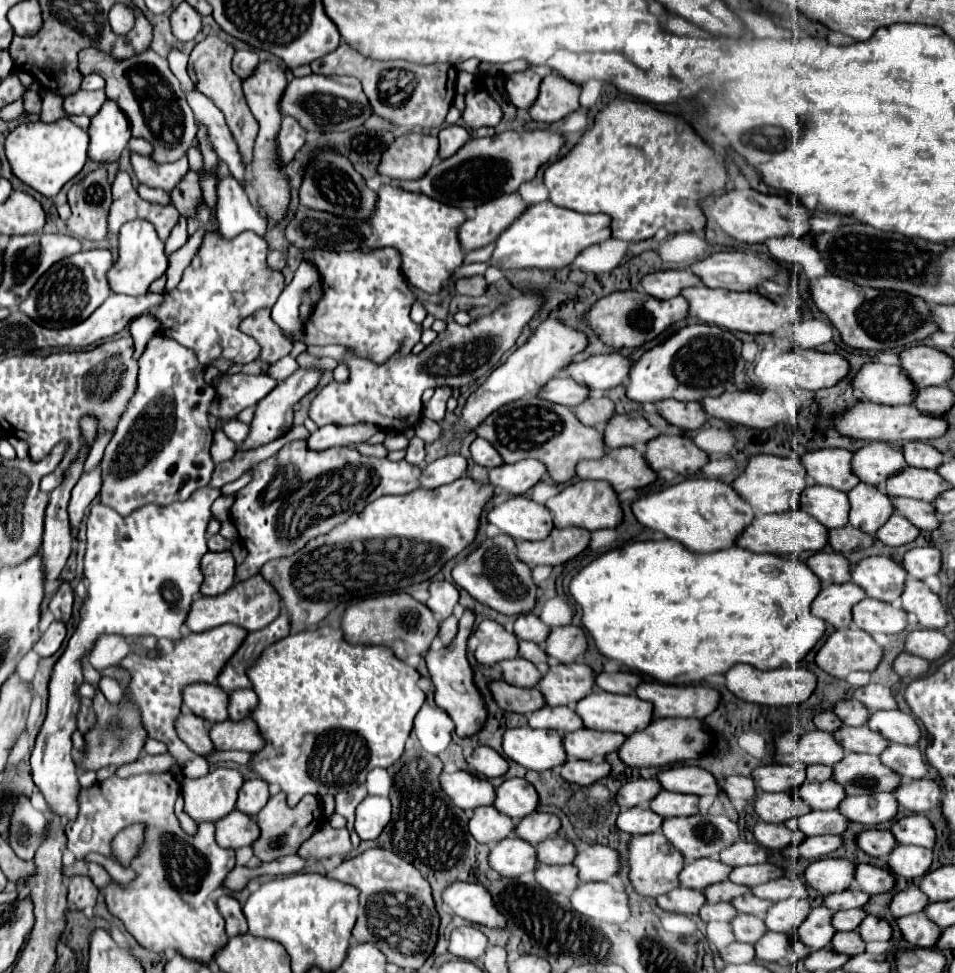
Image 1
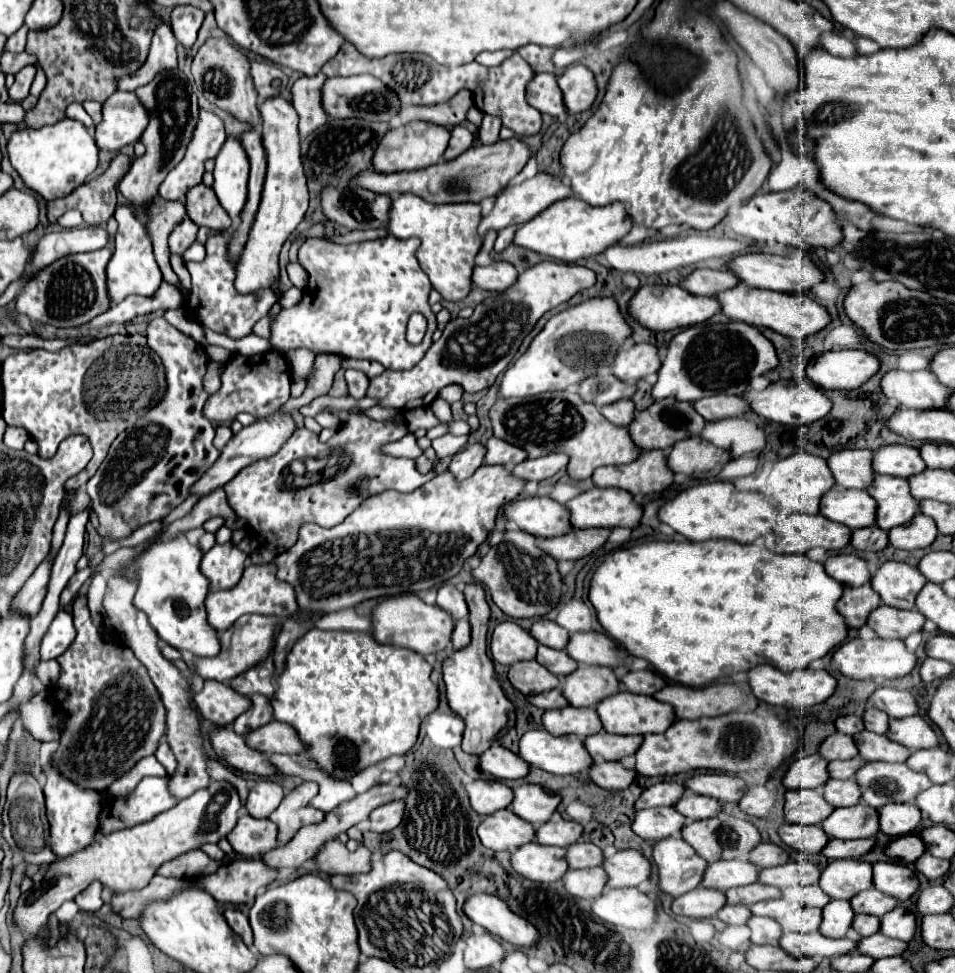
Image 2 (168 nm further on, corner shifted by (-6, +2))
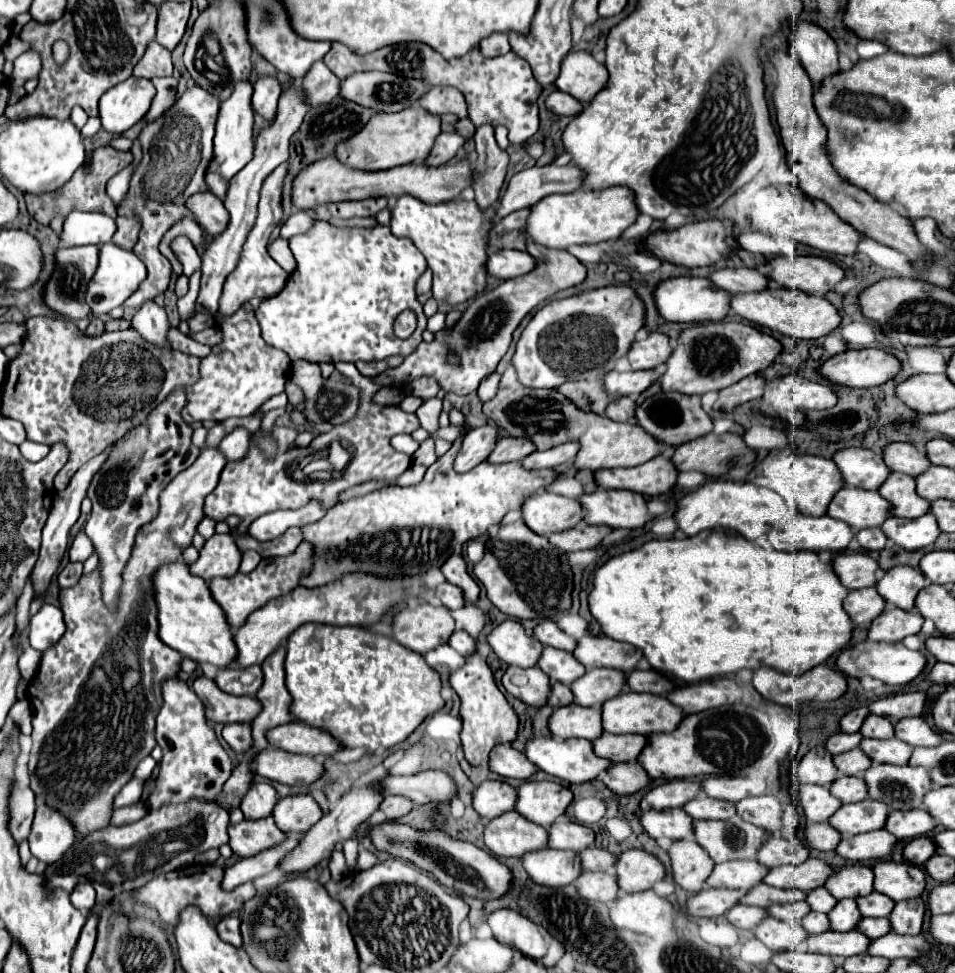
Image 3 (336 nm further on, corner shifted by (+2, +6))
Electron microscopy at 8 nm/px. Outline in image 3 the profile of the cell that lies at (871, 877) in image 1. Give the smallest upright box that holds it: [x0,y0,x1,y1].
[873,862,925,902]

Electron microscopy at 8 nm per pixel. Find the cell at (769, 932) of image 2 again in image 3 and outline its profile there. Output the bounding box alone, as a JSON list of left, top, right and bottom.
[755,918,809,954]

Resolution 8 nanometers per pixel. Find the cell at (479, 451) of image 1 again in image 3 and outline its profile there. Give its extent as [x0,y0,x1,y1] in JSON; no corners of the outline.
[487,438,535,462]

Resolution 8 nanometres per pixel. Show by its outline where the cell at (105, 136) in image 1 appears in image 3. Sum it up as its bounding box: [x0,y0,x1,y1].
[99,78,155,134]

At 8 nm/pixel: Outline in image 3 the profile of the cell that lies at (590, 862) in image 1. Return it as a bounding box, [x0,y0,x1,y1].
[615,850,665,892]

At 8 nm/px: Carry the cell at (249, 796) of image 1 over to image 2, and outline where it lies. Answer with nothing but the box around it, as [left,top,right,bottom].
[245,780,285,818]

